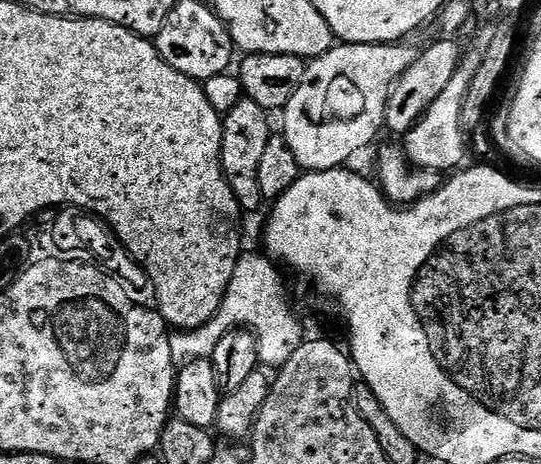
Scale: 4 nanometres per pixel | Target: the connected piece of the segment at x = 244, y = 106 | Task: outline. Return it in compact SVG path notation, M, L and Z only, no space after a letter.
M243 97L222 121L222 168L224 177L243 212L250 213L264 203L260 193L260 160L272 134L271 116L256 101Z

